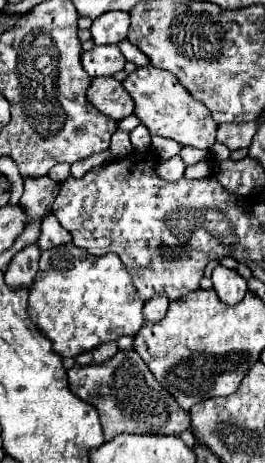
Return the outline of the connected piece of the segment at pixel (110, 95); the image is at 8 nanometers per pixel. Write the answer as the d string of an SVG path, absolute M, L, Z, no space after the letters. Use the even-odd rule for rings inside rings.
M99 77L93 79L91 89L87 91L87 99L95 109L99 109L103 115L121 121L133 113L133 99L127 95L125 87L113 79L113 77Z

